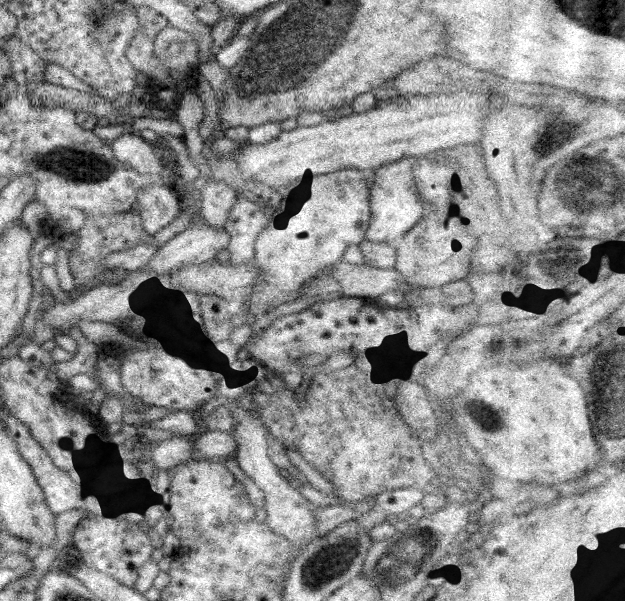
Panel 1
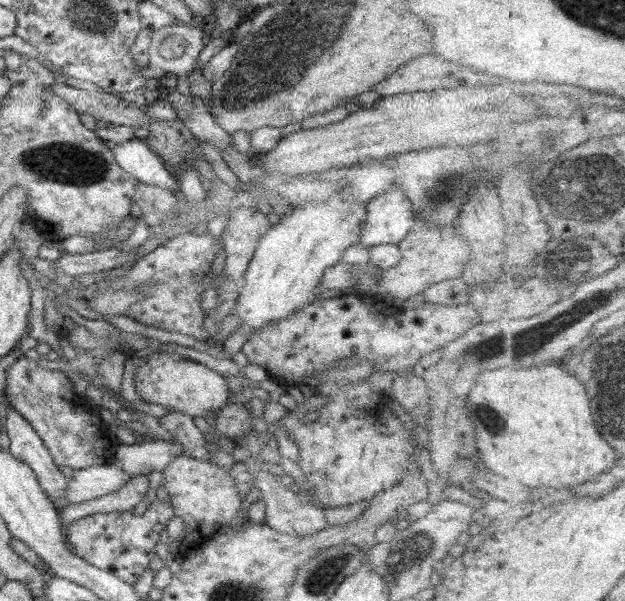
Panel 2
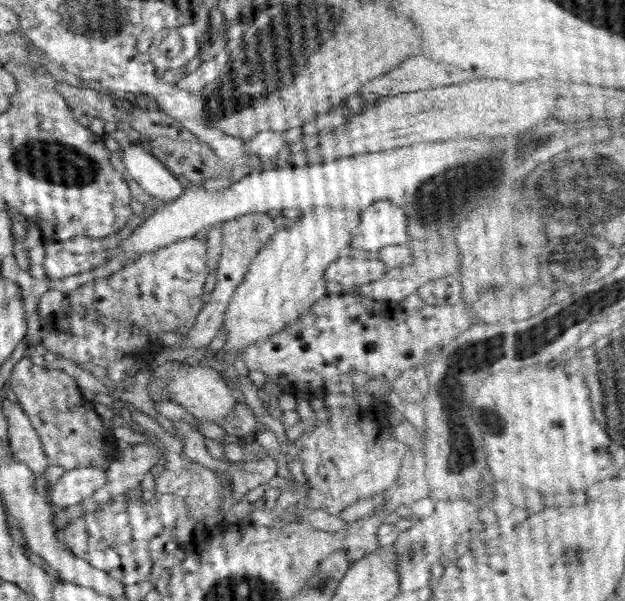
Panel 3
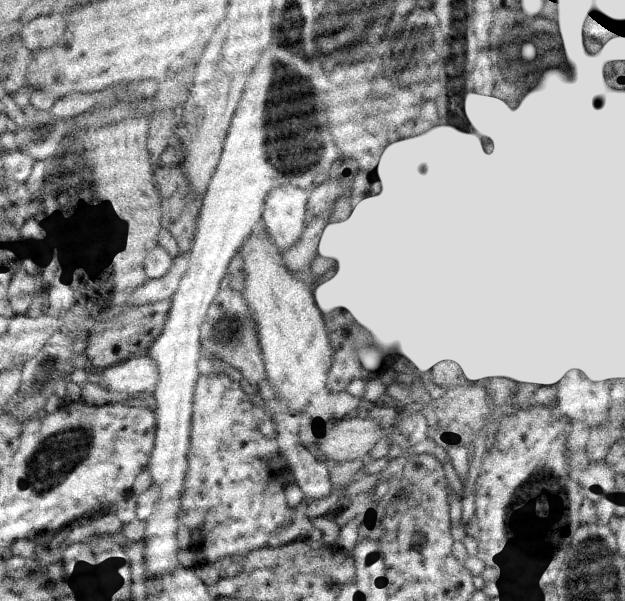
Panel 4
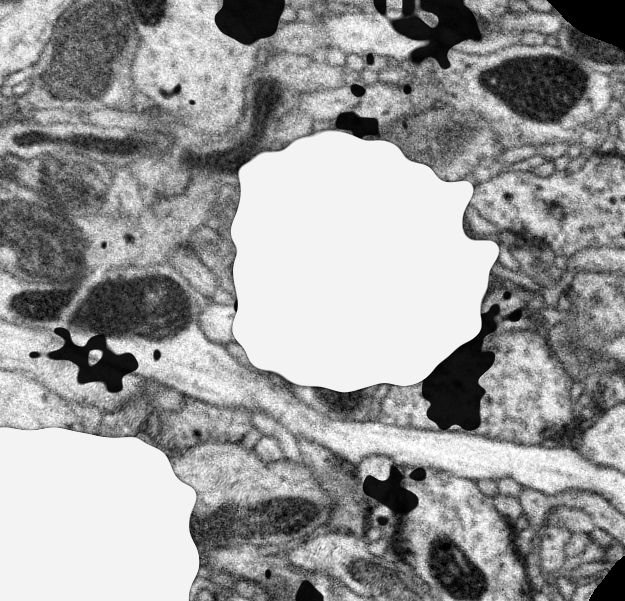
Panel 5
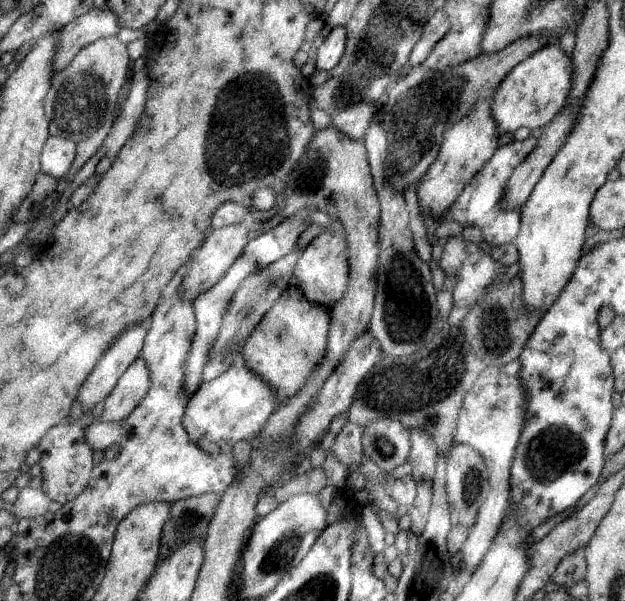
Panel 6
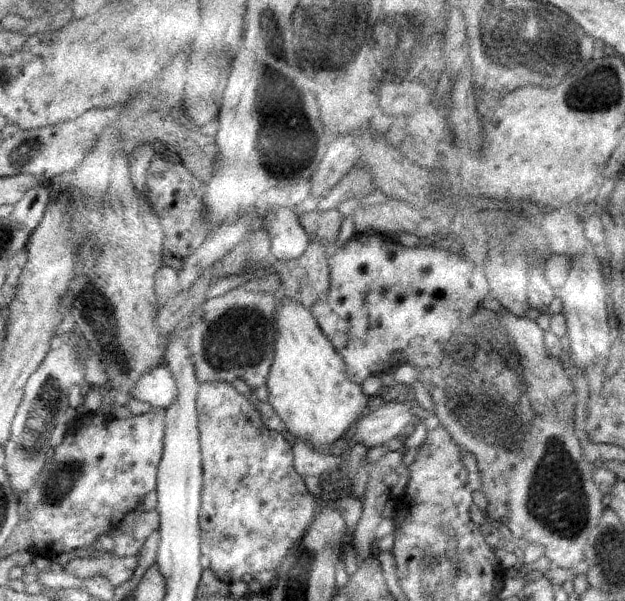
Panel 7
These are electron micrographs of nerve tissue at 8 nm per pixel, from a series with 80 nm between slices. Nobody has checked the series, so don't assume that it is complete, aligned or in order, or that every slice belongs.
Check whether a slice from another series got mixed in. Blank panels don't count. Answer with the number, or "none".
6

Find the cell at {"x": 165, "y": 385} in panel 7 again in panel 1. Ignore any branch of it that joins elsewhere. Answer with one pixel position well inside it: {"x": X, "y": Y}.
{"x": 135, "y": 153}

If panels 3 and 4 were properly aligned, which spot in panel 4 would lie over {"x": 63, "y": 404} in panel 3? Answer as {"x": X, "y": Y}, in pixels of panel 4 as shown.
{"x": 275, "y": 568}

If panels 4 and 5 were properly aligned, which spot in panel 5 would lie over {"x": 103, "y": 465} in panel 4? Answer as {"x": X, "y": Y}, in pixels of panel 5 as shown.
{"x": 463, "y": 520}

